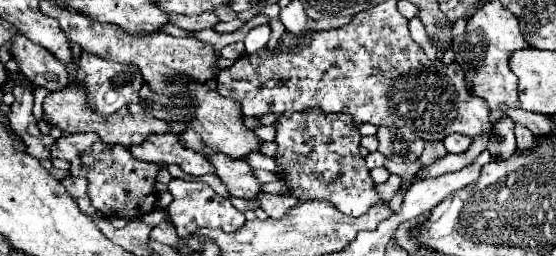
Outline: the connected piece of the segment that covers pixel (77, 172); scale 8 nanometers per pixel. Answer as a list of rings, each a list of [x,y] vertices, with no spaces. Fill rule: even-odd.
[[[68,134],[56,140],[50,153],[51,158],[70,162],[70,176],[84,176],[88,180],[90,202],[106,218],[134,218],[136,214],[150,214],[154,210],[158,198],[154,178],[160,166],[136,160],[126,146],[104,144],[96,134]]]

